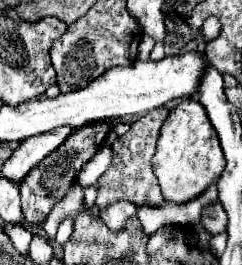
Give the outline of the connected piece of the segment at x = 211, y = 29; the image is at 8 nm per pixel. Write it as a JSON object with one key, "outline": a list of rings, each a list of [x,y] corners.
{"outline":[[[207,18],[201,26],[201,36],[205,42],[215,40],[219,36],[219,32],[221,32],[221,22],[217,18]]]}

